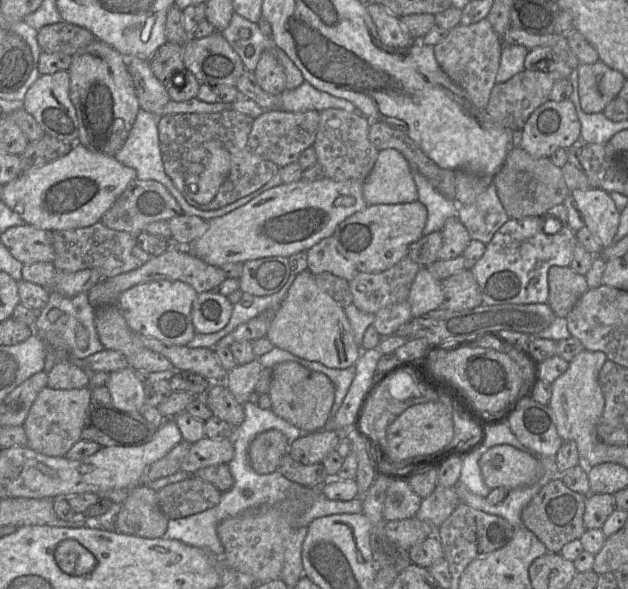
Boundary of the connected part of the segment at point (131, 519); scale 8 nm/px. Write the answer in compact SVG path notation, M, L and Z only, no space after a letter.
M139 485L129 491L115 521L116 532L145 538L160 538L166 533L169 518L162 512L157 491Z

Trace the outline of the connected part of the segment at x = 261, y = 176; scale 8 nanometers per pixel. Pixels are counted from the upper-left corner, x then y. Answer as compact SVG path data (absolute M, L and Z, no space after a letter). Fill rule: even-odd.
M232 108L212 113L179 113L159 116L159 145L164 171L188 204L203 211L222 208L260 189L279 172L280 167L277 164L263 159L248 149L247 141L253 122L254 118ZM210 140L218 140L223 143L230 154L231 167L228 177L214 199L207 204L200 204L189 195L188 185L192 182L207 182L208 157L206 156L201 161L204 170L195 175L188 172L189 153L195 147Z

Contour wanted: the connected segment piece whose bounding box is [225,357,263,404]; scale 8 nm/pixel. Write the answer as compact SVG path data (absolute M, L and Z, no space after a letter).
M256 357L251 362L238 365L228 371L225 385L239 403L244 404L249 401L249 397L255 392L255 386L262 370L263 367L258 357Z

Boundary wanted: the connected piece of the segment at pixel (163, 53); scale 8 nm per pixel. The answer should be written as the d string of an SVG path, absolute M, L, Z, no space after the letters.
M166 41L152 55L149 60L150 67L156 78L169 88L173 85L170 82L176 71L185 69L182 59L182 44Z

